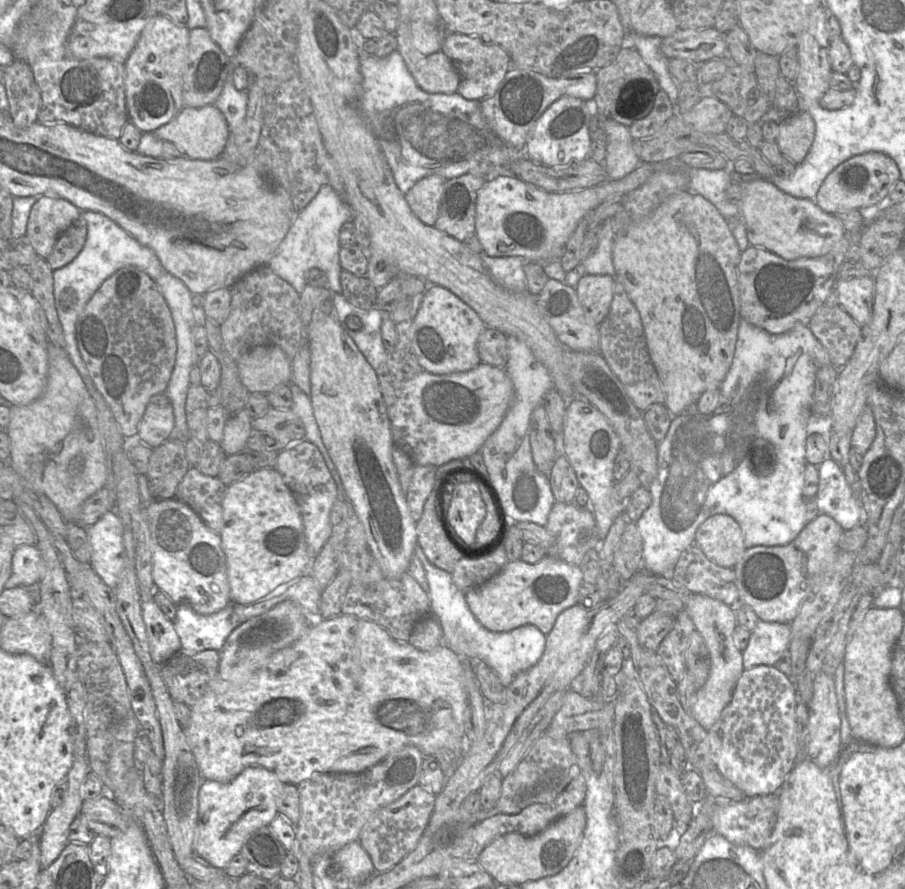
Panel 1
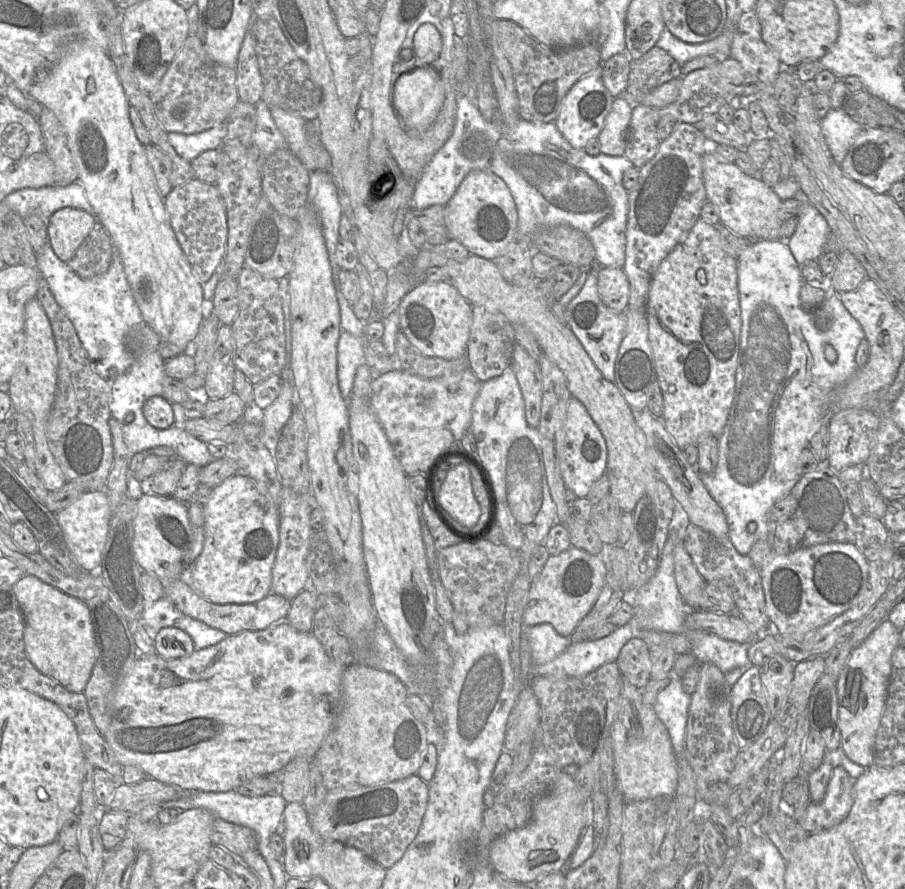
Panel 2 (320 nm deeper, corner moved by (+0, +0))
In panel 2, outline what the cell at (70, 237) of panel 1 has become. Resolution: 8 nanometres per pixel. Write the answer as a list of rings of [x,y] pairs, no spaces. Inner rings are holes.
[[[97,221],[67,265],[78,276],[89,279],[105,273],[116,252],[105,227]]]

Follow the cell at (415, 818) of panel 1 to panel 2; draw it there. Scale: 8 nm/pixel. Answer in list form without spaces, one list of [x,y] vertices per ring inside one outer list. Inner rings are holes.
[[[416,773],[389,783],[328,790],[321,805],[308,815],[312,829],[320,837],[357,848],[389,869],[402,858],[416,837],[427,808],[428,795],[428,783]]]

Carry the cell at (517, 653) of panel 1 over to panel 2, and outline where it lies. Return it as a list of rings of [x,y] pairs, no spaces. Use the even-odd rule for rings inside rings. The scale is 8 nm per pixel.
[[[548,623],[526,628],[533,666],[555,659],[570,645],[569,637],[559,635]]]

